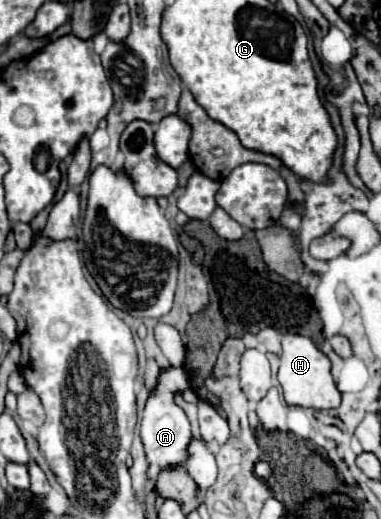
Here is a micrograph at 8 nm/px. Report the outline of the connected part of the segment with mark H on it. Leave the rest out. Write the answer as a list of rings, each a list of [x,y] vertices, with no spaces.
[[[284,335],[282,337],[282,353],[280,353],[280,369],[278,381],[284,391],[284,399],[288,405],[300,405],[308,409],[336,409],[342,401],[340,391],[334,385],[330,373],[330,359],[304,335]]]

